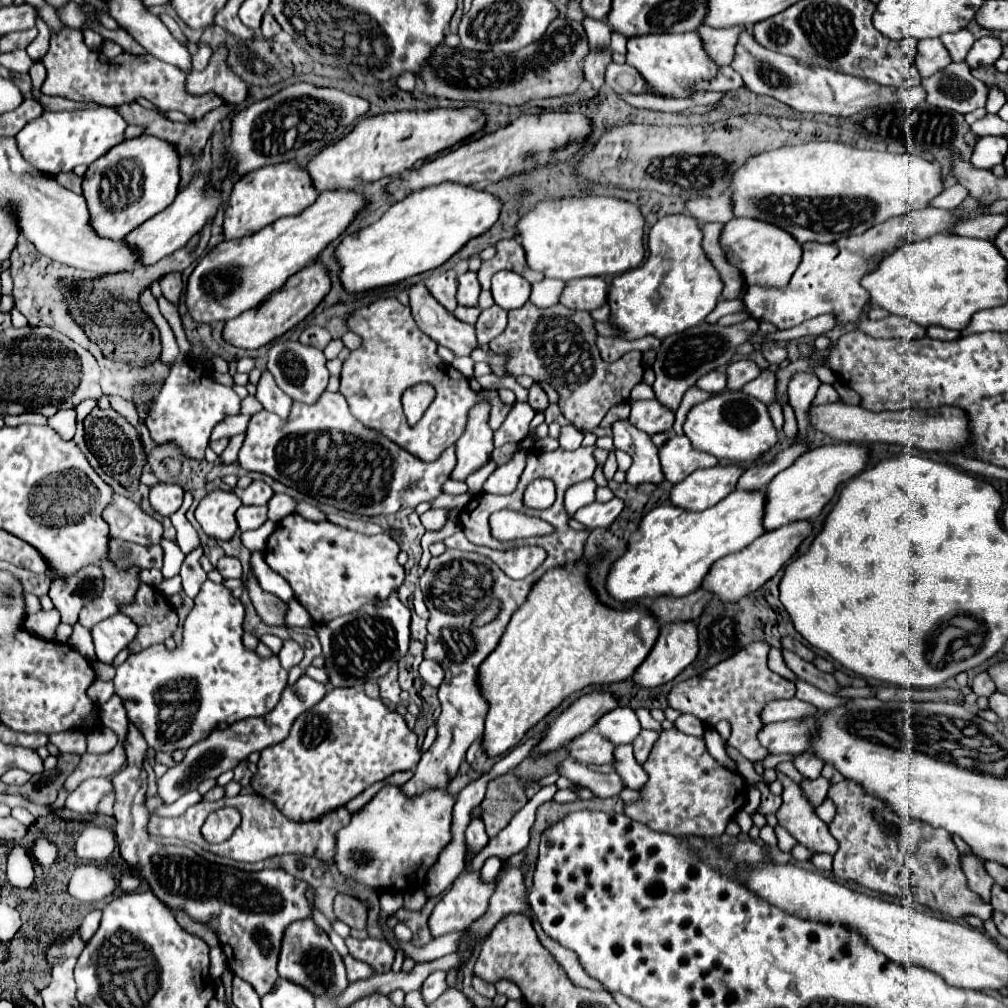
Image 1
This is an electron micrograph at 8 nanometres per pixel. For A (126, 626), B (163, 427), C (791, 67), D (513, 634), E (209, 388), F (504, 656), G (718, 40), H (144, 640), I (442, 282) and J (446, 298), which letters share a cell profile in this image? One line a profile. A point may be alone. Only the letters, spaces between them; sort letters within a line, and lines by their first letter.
A
B E
C
D F
G
H
I J

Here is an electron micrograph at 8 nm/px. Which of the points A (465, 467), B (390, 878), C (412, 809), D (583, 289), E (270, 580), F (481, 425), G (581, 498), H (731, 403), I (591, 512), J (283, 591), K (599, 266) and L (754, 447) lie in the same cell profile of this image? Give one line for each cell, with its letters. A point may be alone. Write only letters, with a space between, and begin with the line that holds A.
A F
B C
D
E J
G
H L
I
K

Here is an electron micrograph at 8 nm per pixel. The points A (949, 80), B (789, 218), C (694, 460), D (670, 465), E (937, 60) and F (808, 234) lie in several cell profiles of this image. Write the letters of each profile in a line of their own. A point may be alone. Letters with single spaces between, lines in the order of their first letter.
A
B F
C D
E

